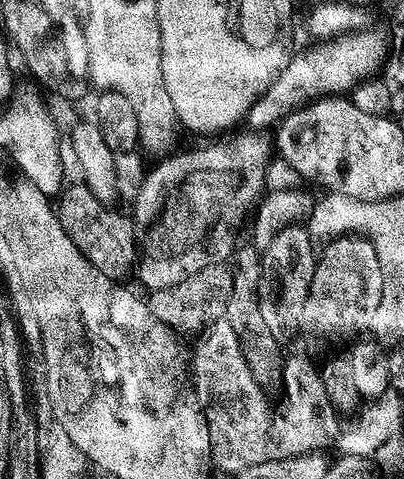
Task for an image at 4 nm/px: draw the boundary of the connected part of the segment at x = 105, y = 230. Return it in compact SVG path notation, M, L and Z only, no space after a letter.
M86 185L70 186L56 202L56 213L64 232L68 232L68 240L80 248L80 252L104 276L115 280L126 280L135 273L139 256L134 223L118 211L113 205L96 200Z

